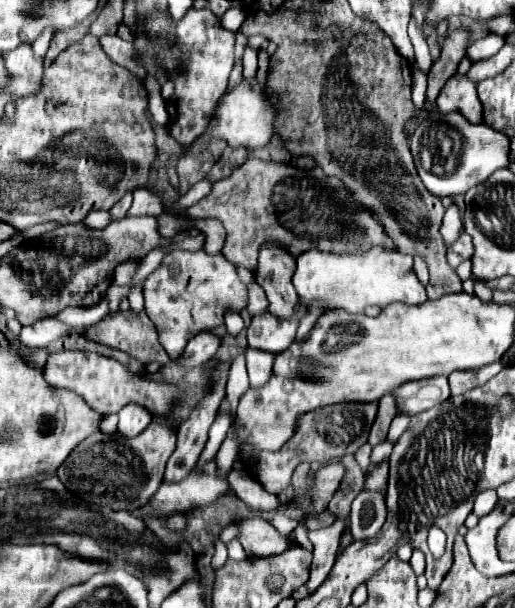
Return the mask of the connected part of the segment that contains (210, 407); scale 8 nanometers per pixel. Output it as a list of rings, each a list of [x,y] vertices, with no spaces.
[[[222,364],[222,366],[218,368],[218,372],[216,372],[214,378],[212,378],[212,392],[210,392],[210,396],[204,398],[204,400],[196,406],[196,410],[188,416],[188,420],[184,420],[184,422],[180,424],[178,434],[176,434],[176,436],[178,436],[176,450],[174,450],[174,454],[170,456],[170,460],[168,460],[168,464],[166,464],[166,474],[164,474],[164,480],[166,480],[166,482],[178,482],[178,480],[186,478],[186,476],[194,470],[194,466],[196,466],[196,462],[198,462],[198,456],[200,456],[200,452],[202,452],[202,448],[204,448],[204,444],[206,444],[206,440],[208,440],[208,428],[212,426],[214,416],[216,416],[216,412],[218,412],[218,406],[220,406],[220,402],[222,402],[222,398],[224,398],[228,368],[230,368],[230,364]]]

